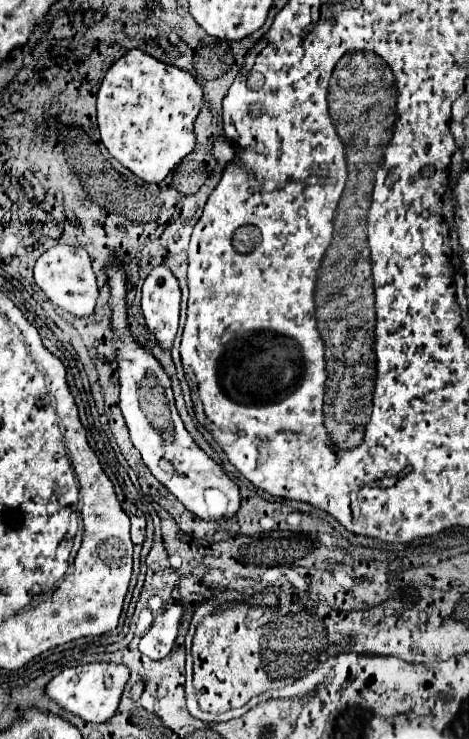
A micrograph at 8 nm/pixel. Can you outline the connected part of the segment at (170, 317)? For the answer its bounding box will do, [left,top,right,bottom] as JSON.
[142,265,180,349]

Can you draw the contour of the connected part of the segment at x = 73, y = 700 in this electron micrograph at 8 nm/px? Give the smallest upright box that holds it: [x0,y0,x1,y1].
[46,663,130,723]

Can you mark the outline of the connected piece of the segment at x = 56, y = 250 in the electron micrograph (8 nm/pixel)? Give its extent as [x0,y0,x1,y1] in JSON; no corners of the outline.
[34,245,98,317]

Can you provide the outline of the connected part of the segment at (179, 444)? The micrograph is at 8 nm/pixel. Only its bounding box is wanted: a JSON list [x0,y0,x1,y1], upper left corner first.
[105,255,240,521]

